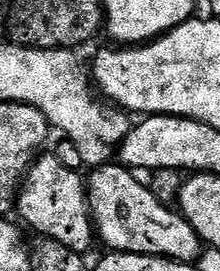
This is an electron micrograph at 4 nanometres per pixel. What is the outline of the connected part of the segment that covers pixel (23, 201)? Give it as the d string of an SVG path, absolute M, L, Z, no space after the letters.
M45 152L29 167L25 176L16 209L21 210L20 221L30 231L38 230L50 242L58 242L78 252L95 242L95 223L89 208L87 182L76 170L69 170L60 163L53 152Z

